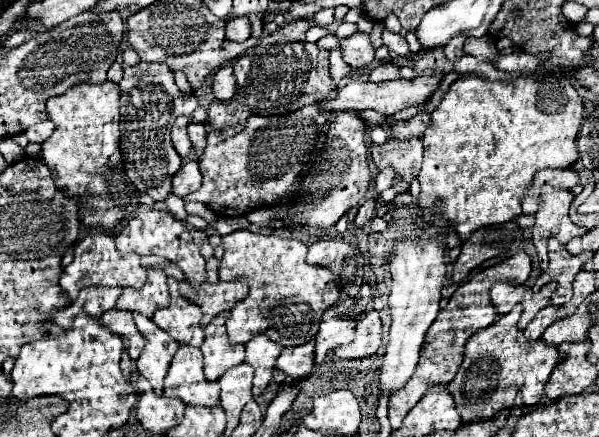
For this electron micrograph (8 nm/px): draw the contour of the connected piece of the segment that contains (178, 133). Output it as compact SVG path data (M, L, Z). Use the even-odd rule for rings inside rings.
M181 115L181 117L177 117L175 119L175 125L173 125L173 129L171 129L171 141L173 141L173 147L175 147L175 151L185 159L185 157L189 157L191 155L191 141L189 141L189 135L187 135L187 125L191 123L191 117L185 117L185 115Z

